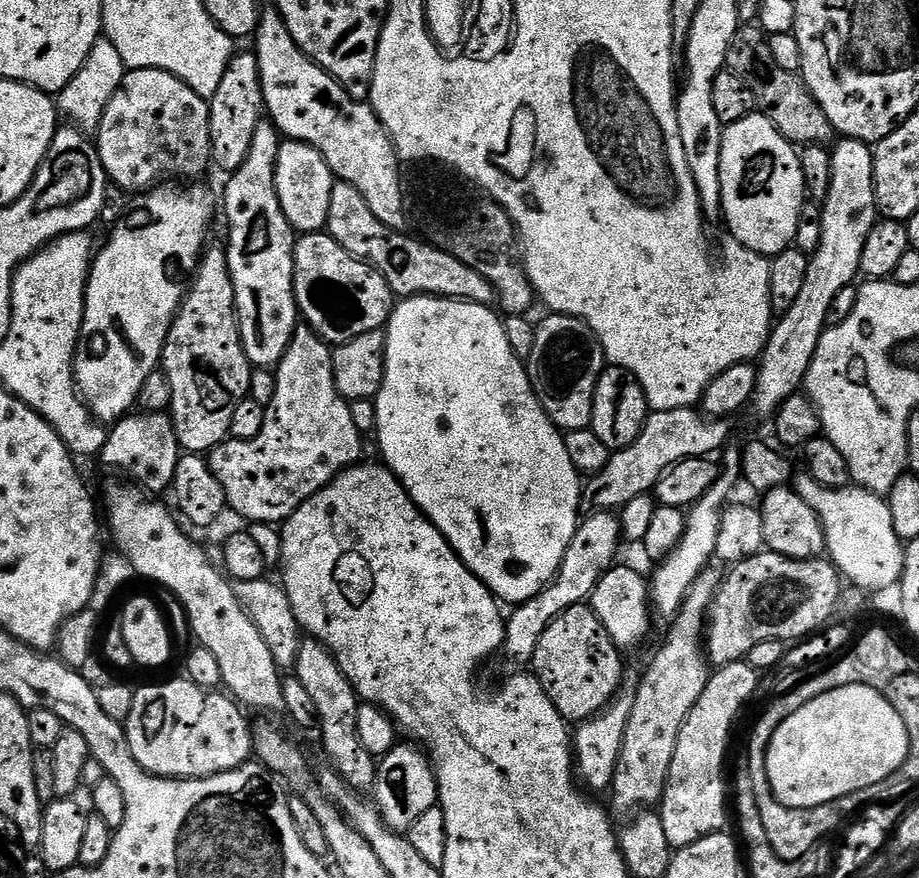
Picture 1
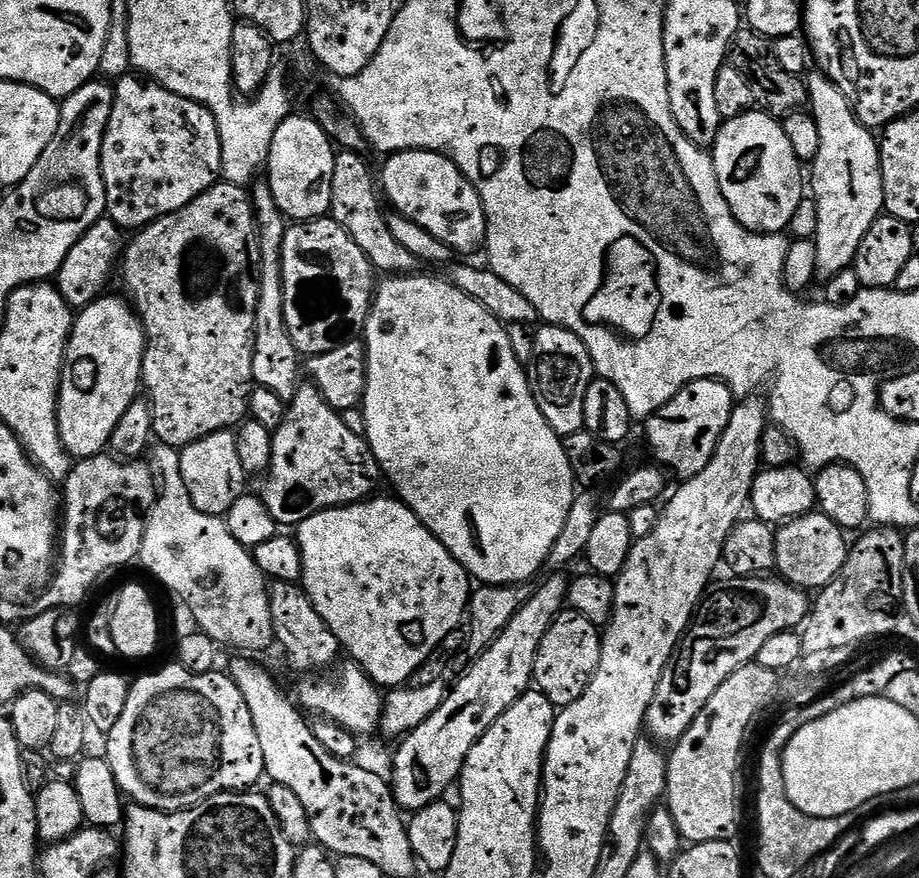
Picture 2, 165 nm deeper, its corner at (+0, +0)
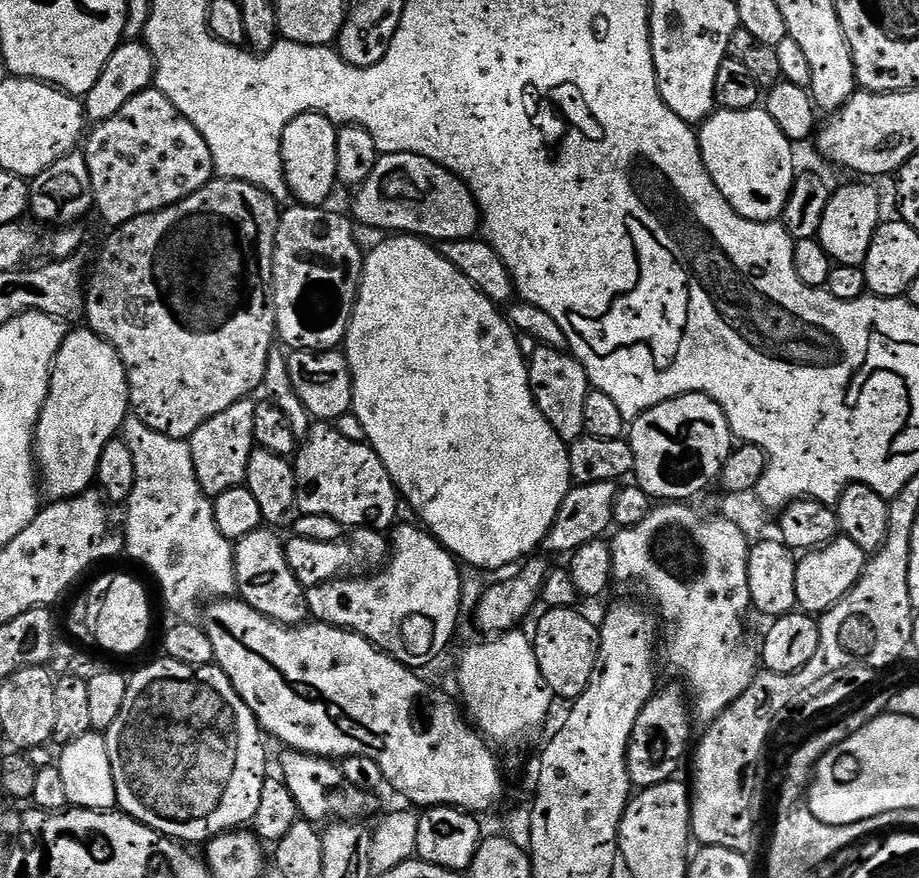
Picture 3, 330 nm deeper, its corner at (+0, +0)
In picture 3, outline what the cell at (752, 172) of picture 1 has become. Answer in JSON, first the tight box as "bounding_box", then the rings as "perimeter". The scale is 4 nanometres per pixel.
{"bounding_box":[698,106,798,222],"perimeter":[[[760,106],[745,112],[713,111],[698,128],[700,153],[714,186],[742,218],[754,222],[776,222],[783,217],[790,190],[798,175],[792,157],[793,141],[778,130],[774,118]]]}

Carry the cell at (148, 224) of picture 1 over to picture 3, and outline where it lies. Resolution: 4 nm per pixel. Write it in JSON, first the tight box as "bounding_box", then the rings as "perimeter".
{"bounding_box":[34,326,129,500],"perimeter":[[[81,326],[77,332],[76,329],[69,331],[52,362],[50,390],[36,427],[34,455],[47,495],[49,492],[56,500],[66,500],[80,496],[93,487],[102,450],[106,450],[106,442],[117,439],[129,412],[128,375],[116,347],[87,326]]]}

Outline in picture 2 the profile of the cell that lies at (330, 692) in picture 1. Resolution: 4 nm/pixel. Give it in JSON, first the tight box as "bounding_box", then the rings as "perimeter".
{"bounding_box":[268,582,341,674],"perimeter":[[[276,582],[269,587],[268,597],[272,615],[272,634],[275,643],[284,647],[289,666],[296,672],[304,672],[300,674],[316,674],[321,670],[331,669],[337,663],[336,655],[341,655],[340,643],[330,630],[330,626],[322,622],[322,614],[318,614],[303,587],[299,583]]]}

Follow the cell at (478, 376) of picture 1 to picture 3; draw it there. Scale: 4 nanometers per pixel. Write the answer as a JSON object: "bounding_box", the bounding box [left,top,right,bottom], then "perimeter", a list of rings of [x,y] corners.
{"bounding_box":[342,234,574,570],"perimeter":[[[396,234],[384,239],[388,240],[382,241],[372,253],[369,251],[364,257],[360,293],[356,295],[352,321],[342,345],[352,371],[352,411],[366,429],[367,443],[371,444],[378,458],[382,458],[390,478],[396,483],[397,493],[402,497],[403,503],[409,504],[416,511],[419,523],[457,561],[464,563],[465,560],[472,570],[508,568],[516,563],[519,565],[543,545],[550,526],[554,526],[554,518],[558,518],[558,506],[562,506],[562,498],[566,498],[566,494],[574,486],[570,474],[569,445],[556,433],[554,426],[550,426],[542,410],[538,410],[528,381],[526,358],[520,352],[517,333],[506,319],[505,313],[485,298],[427,239],[407,234]]]}

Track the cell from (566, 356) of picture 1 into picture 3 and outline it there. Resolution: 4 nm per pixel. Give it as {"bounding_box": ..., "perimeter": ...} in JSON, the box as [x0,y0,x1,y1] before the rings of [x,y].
{"bounding_box":[528,346,590,442],"perimeter":[[[537,346],[533,348],[528,365],[528,381],[538,410],[554,426],[554,430],[565,442],[577,440],[585,435],[582,409],[590,391],[588,375],[579,360],[567,351],[558,348]]]}

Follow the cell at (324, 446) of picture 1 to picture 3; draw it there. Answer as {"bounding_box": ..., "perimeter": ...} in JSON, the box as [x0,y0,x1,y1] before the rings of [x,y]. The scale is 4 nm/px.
{"bounding_box":[294,422,397,530],"perimeter":[[[316,422],[297,447],[294,467],[296,506],[304,516],[334,518],[337,526],[345,524],[348,530],[363,527],[388,530],[397,523],[396,483],[371,444],[350,442],[331,423]]]}

